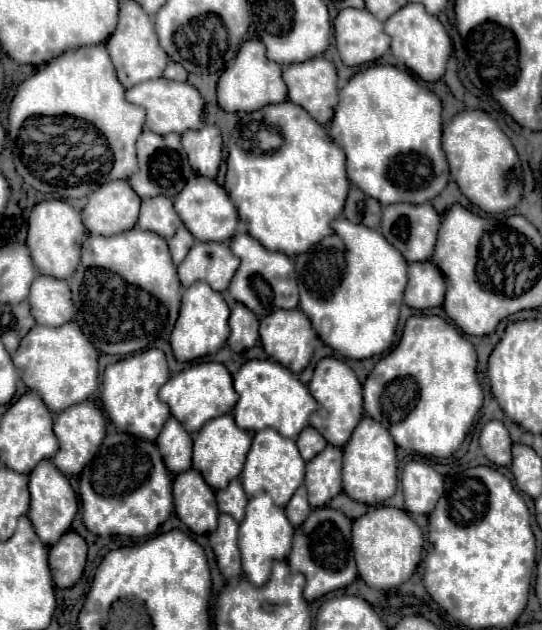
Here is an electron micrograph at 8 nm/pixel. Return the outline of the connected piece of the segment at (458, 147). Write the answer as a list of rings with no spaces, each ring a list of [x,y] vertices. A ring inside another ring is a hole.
[[[482,109],[458,113],[442,133],[442,147],[450,165],[450,177],[472,205],[486,213],[502,213],[518,205],[522,197],[522,167],[518,153],[500,125]]]

